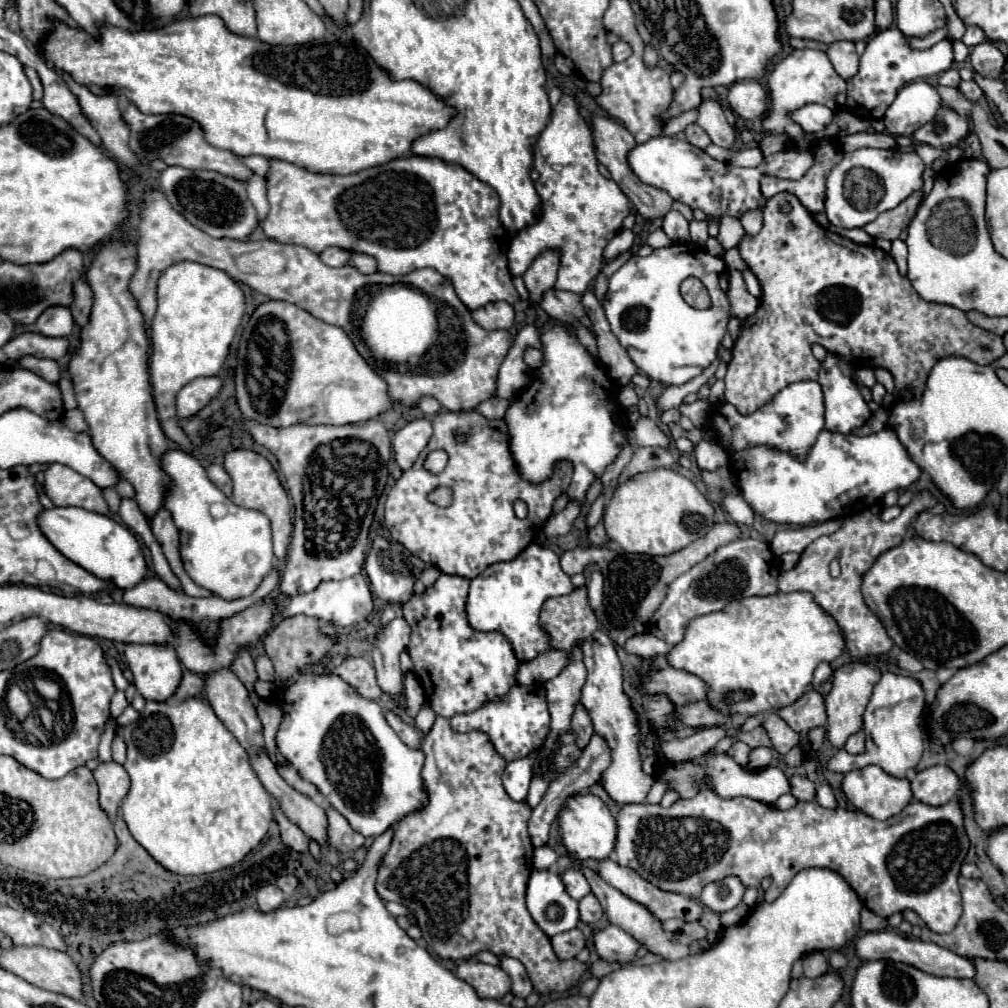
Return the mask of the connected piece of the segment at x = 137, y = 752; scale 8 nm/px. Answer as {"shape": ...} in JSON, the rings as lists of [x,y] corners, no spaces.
{"shape":[[[190,697],[182,703],[174,703],[174,701],[164,701],[164,703],[156,703],[156,701],[146,701],[146,709],[140,713],[140,719],[132,725],[128,725],[126,729],[118,729],[118,735],[124,737],[126,745],[128,745],[128,757],[124,763],[126,773],[130,775],[130,789],[120,805],[122,817],[132,833],[132,837],[158,861],[162,863],[168,871],[178,873],[178,875],[202,875],[202,873],[214,873],[218,869],[230,867],[238,861],[242,861],[266,835],[270,821],[272,821],[272,797],[266,793],[266,789],[262,789],[262,785],[258,785],[258,779],[254,777],[254,771],[250,769],[250,763],[246,761],[246,753],[242,753],[242,745],[238,745],[238,741],[234,741],[234,735],[222,725],[222,721],[218,721],[218,717],[214,717],[214,709],[210,709],[210,705],[202,699]]]}

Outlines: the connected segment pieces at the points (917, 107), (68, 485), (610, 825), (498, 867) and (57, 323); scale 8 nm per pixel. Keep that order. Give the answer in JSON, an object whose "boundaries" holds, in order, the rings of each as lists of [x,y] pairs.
{"boundaries":[[[[914,81],[898,91],[898,97],[884,115],[886,131],[894,137],[910,137],[918,127],[934,119],[934,113],[942,105],[934,85],[926,81]]],[[[54,463],[44,473],[44,489],[56,507],[84,507],[94,513],[108,513],[108,505],[102,497],[102,489],[78,471]]],[[[578,793],[570,797],[564,805],[564,809],[558,815],[560,819],[560,833],[564,847],[574,853],[578,859],[594,859],[602,861],[608,859],[616,847],[616,819],[612,817],[610,809],[604,805],[604,801],[592,793]]],[[[436,717],[436,723],[434,727],[430,729],[430,733],[424,737],[422,741],[422,751],[426,755],[426,761],[424,761],[424,767],[422,767],[422,783],[424,783],[424,789],[428,793],[428,803],[414,811],[414,813],[408,813],[398,825],[396,825],[396,833],[394,833],[394,841],[388,849],[388,853],[384,855],[382,859],[382,865],[378,869],[378,879],[376,879],[376,893],[380,895],[382,901],[396,901],[400,905],[404,905],[416,919],[420,931],[422,931],[422,937],[426,941],[426,947],[432,955],[440,957],[440,959],[452,959],[452,961],[458,961],[458,959],[472,959],[476,953],[480,951],[492,951],[496,955],[506,955],[506,957],[514,957],[518,961],[522,961],[522,965],[526,967],[528,971],[528,977],[534,985],[534,991],[536,993],[564,993],[568,989],[572,989],[574,985],[578,985],[578,981],[582,979],[582,975],[588,971],[588,963],[580,963],[578,959],[568,959],[568,961],[560,961],[550,945],[550,937],[534,923],[534,919],[530,917],[528,909],[526,909],[526,883],[528,883],[528,877],[530,877],[530,871],[532,871],[532,857],[534,857],[534,847],[530,843],[530,835],[528,835],[528,819],[532,815],[532,809],[528,805],[528,801],[512,801],[508,797],[508,793],[504,791],[502,787],[502,773],[506,769],[506,761],[502,755],[496,753],[494,745],[490,745],[490,739],[484,735],[484,733],[478,733],[478,731],[470,731],[470,733],[458,733],[450,727],[450,723],[444,719],[444,717]]],[[[62,305],[46,309],[36,321],[36,331],[46,337],[68,337],[72,329],[74,329],[74,321],[70,309]]]]}

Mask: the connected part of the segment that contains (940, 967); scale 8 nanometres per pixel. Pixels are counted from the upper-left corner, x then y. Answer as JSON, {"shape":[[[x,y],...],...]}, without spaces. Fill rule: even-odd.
{"shape":[[[874,931],[866,933],[858,939],[856,943],[856,953],[860,959],[870,961],[870,959],[888,959],[888,961],[900,961],[906,965],[914,965],[916,969],[936,975],[936,977],[964,977],[964,979],[974,979],[976,967],[970,959],[952,953],[950,949],[944,949],[936,943],[926,943],[920,939],[908,939],[898,935],[896,931]]]}

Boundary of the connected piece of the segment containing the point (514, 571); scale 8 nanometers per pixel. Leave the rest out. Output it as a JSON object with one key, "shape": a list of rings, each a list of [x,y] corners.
{"shape":[[[530,543],[514,561],[494,563],[484,575],[470,581],[466,615],[472,629],[498,631],[510,639],[518,659],[528,661],[548,649],[548,637],[538,625],[538,615],[546,599],[574,591],[570,575],[560,567],[560,557],[542,545]]]}

